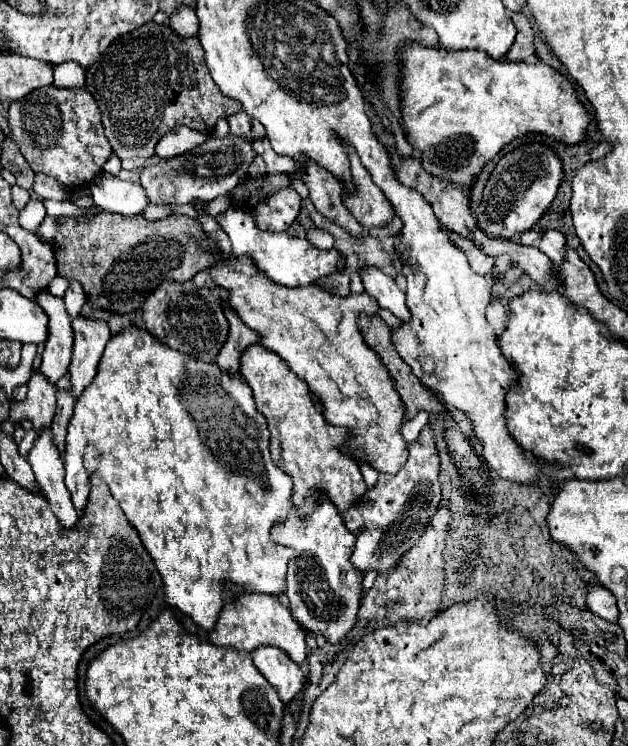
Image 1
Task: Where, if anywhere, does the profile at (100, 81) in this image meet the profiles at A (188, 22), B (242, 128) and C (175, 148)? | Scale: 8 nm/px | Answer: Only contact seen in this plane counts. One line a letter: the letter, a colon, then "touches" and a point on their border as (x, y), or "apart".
A: touches (178, 34)
B: touches (233, 113)
C: touches (180, 125)

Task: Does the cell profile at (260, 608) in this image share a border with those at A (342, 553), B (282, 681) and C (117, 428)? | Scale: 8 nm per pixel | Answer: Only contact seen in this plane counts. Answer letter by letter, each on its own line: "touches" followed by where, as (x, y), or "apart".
A: touches (294, 619)
B: touches (282, 651)
C: touches (236, 596)

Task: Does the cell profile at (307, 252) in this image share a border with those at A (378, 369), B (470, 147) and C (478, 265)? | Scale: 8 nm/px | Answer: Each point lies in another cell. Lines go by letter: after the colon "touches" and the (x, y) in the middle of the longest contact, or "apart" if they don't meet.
A: touches (268, 276)
B: apart
C: apart

